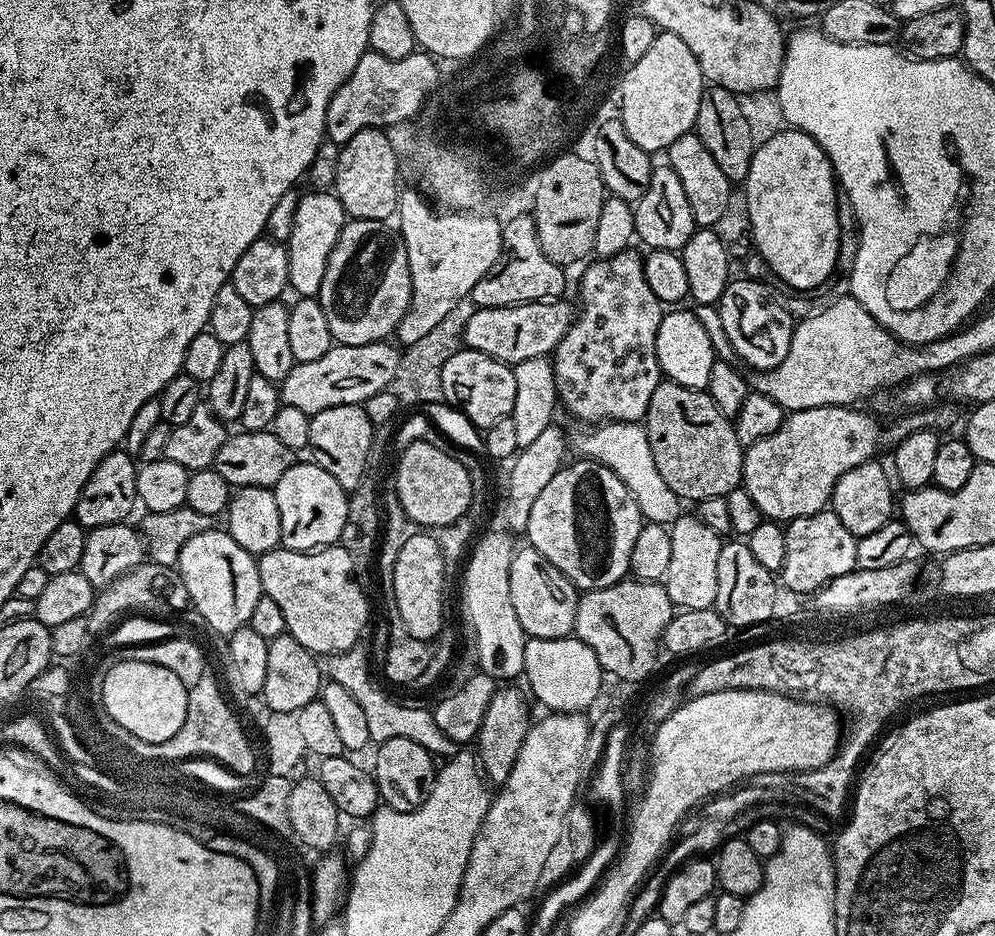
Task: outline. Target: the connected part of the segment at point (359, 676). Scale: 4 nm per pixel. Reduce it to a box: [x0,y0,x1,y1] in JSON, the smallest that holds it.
[326,646,458,757]

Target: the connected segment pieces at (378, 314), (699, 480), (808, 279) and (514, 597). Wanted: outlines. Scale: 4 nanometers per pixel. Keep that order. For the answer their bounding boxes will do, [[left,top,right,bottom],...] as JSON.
[[318,219,412,344],[642,379,745,502],[742,127,840,294],[510,546,578,639]]

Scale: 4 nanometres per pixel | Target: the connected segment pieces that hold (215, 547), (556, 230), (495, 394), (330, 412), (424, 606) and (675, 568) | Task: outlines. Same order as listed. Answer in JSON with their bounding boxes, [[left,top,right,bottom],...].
[[178,530,262,638],[530,154,606,266],[442,347,514,430],[308,404,373,491],[393,530,446,640],[662,514,722,610]]

